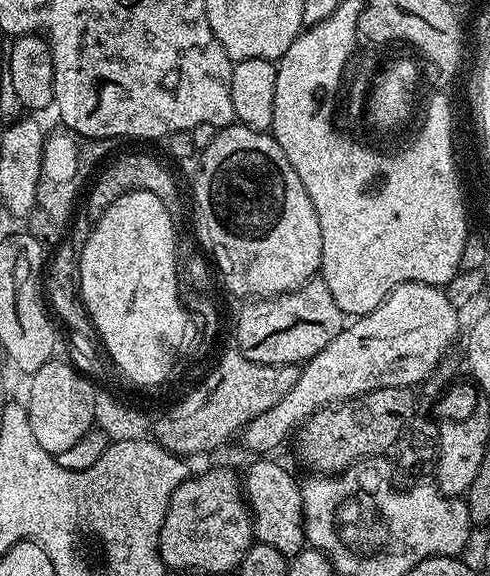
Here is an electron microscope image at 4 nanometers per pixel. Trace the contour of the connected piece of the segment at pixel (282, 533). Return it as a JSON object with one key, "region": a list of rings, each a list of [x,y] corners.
{"region":[[[258,457],[254,464],[244,471],[244,494],[254,521],[255,540],[264,545],[272,545],[272,549],[280,549],[287,557],[300,553],[307,546],[306,526],[302,524],[302,489],[299,480],[294,480],[278,463],[273,463],[273,458]]]}

